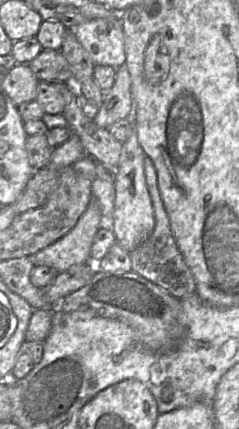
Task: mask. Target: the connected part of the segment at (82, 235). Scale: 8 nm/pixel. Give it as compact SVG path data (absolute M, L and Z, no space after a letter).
M92 197L86 210L66 235L28 257L34 266L47 266L58 273L73 265L91 262L91 246L102 225L100 204Z

